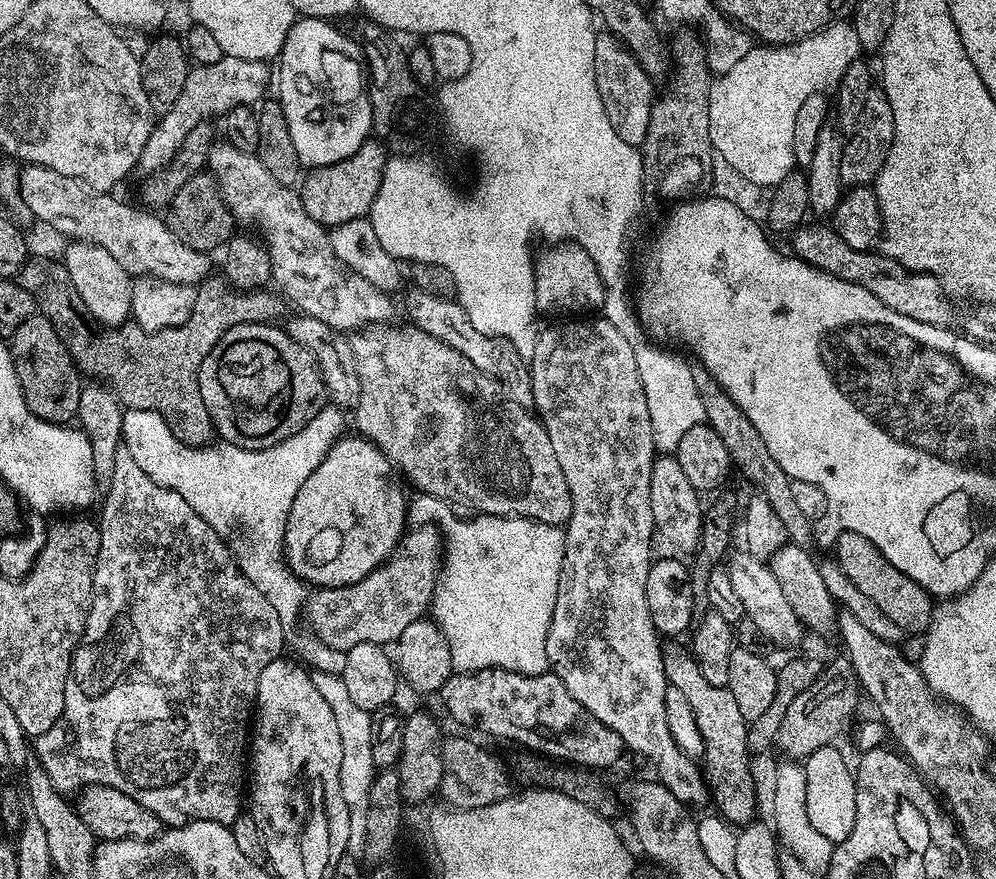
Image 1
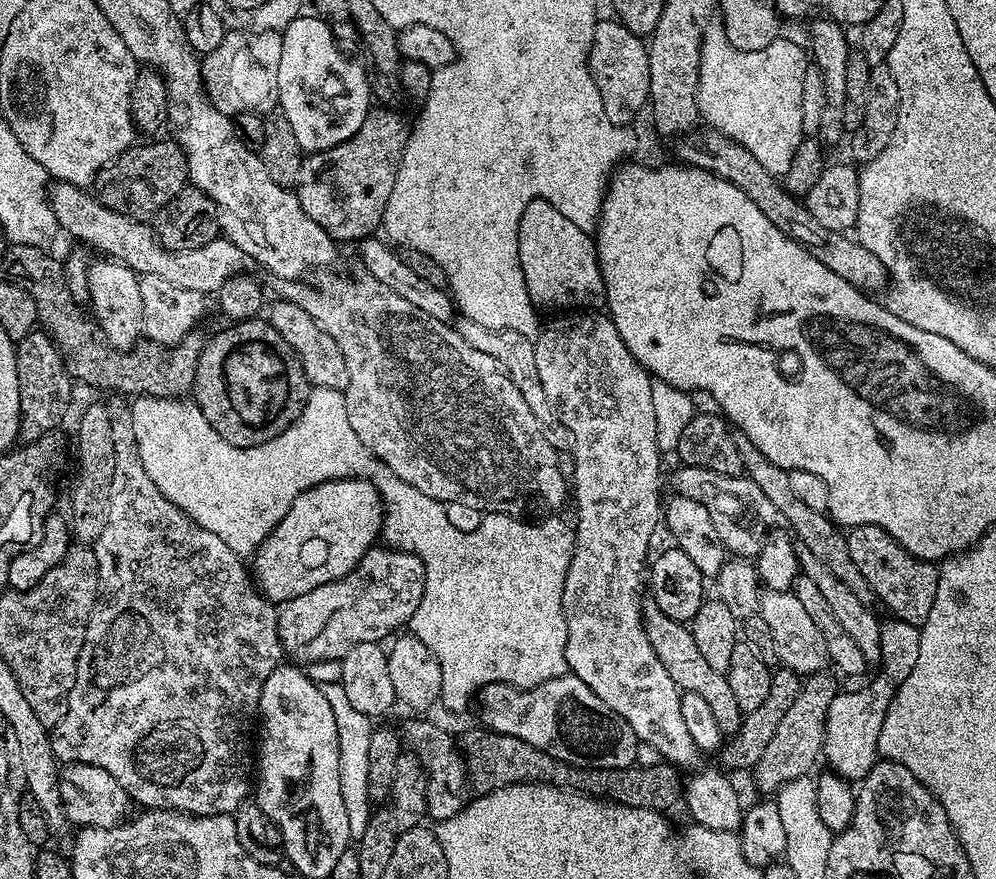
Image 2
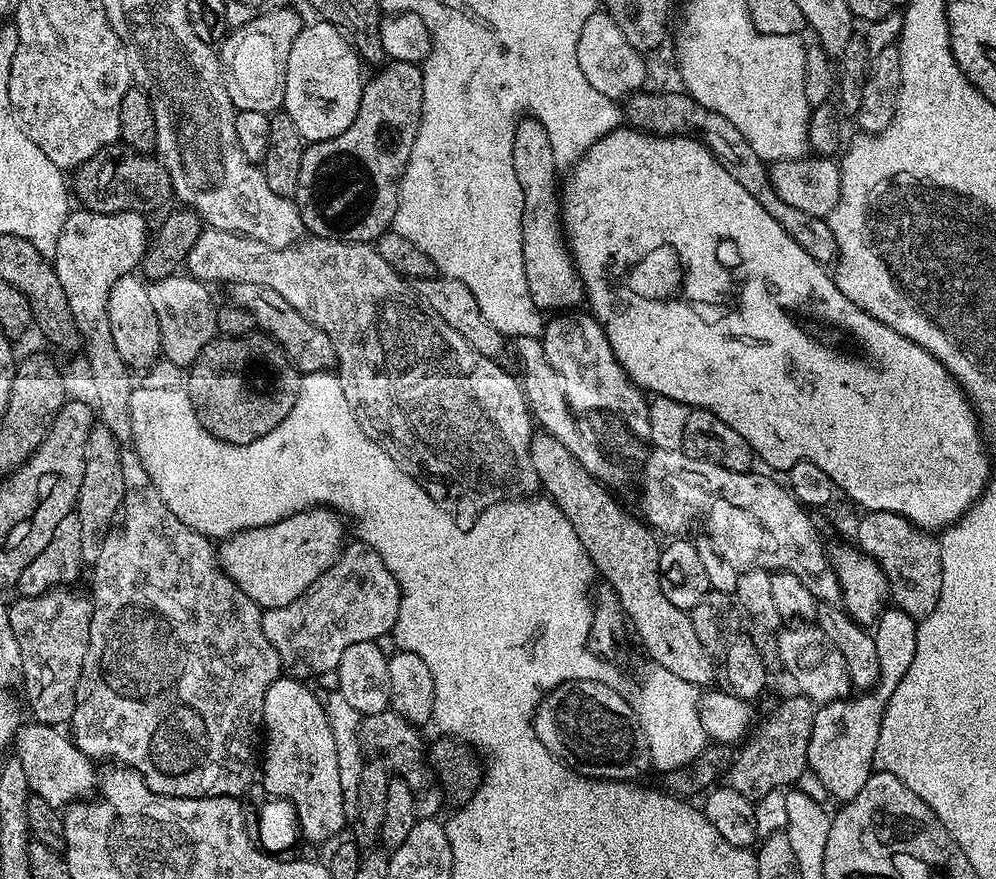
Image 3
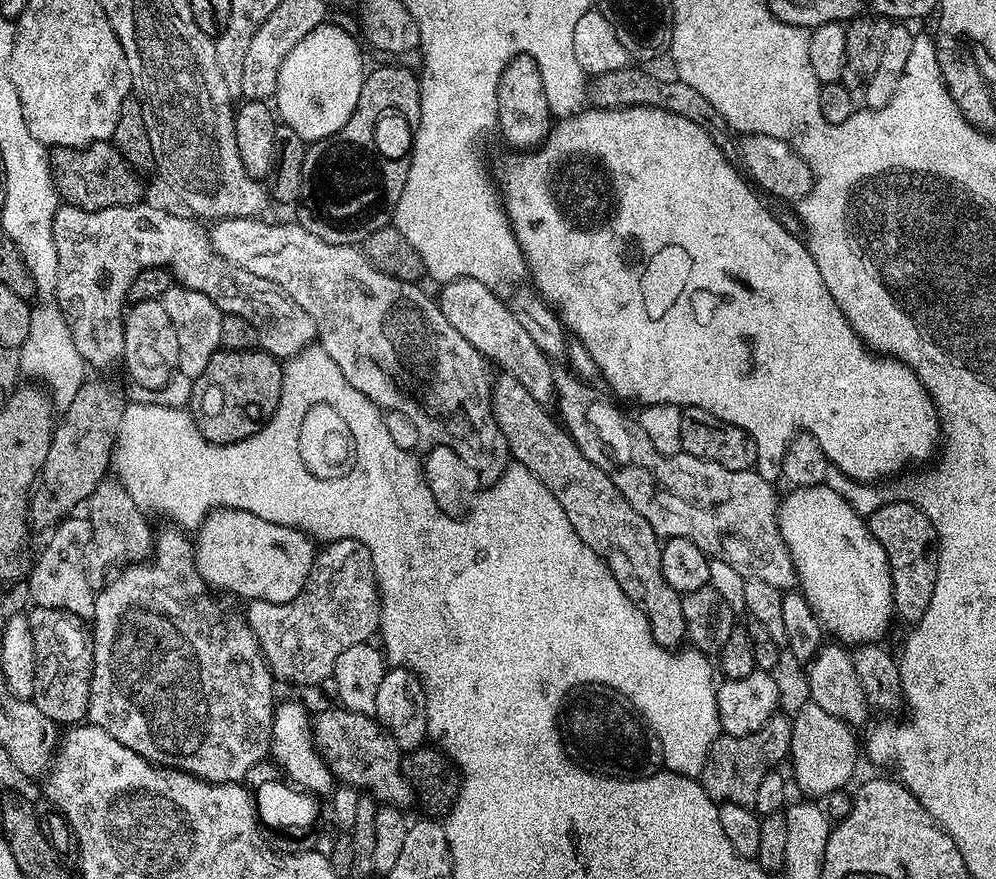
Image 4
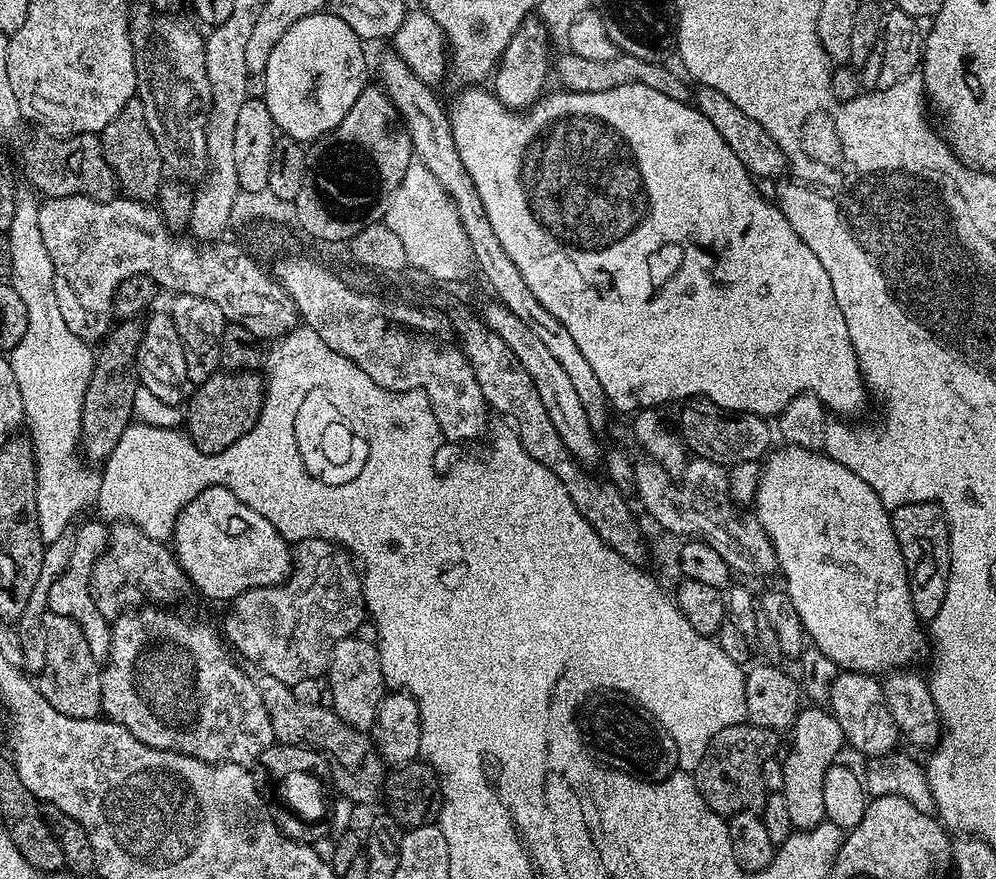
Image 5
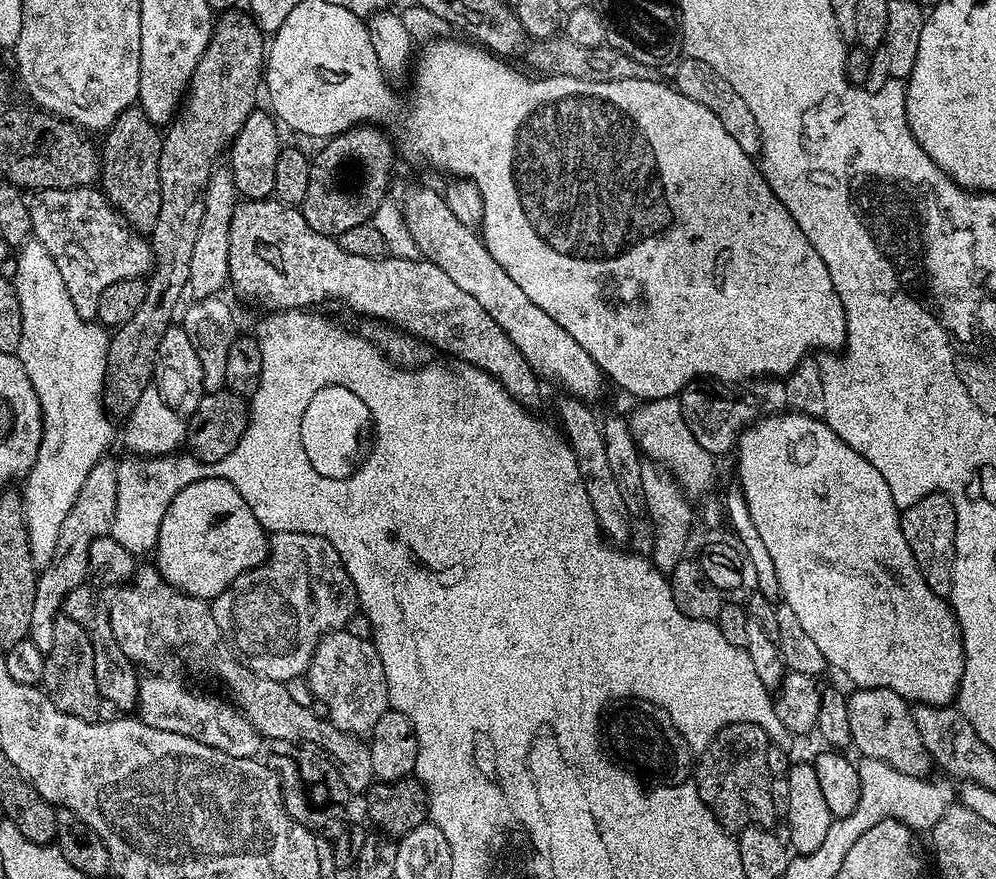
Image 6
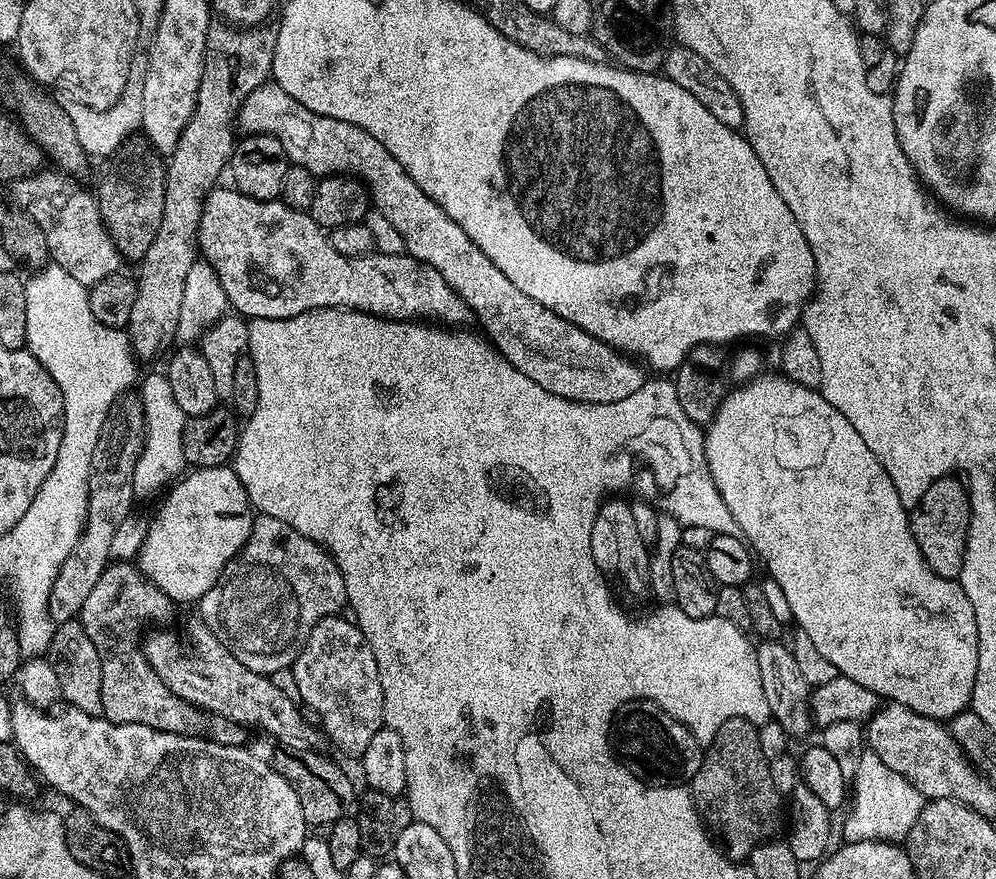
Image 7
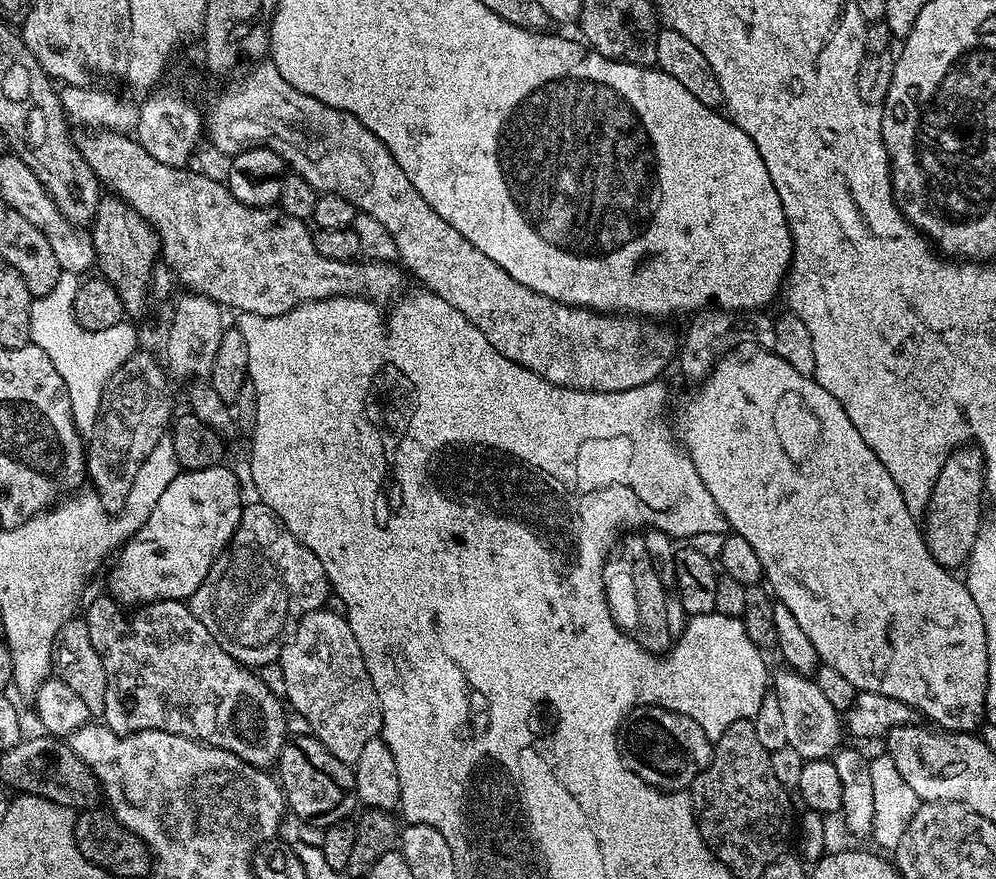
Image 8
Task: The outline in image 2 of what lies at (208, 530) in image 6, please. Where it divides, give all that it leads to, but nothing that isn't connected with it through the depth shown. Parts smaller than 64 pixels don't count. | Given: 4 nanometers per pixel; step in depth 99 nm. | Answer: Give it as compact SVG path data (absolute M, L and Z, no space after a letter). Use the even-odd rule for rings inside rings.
M349 478L331 480L308 488L278 526L261 542L254 553L254 583L261 596L282 606L287 600L310 594L326 582L340 580L381 539L384 527L384 503L368 480Z

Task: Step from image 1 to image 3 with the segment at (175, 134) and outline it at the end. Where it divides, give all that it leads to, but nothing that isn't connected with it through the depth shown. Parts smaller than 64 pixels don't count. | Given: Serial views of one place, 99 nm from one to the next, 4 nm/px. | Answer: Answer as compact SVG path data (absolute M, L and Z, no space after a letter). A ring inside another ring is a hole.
M289 6L263 12L242 27L232 28L220 41L218 55L222 78L237 112L258 110L271 114L283 109L286 62L290 58L290 46L294 46L294 38L298 38L302 27L302 19L294 8Z

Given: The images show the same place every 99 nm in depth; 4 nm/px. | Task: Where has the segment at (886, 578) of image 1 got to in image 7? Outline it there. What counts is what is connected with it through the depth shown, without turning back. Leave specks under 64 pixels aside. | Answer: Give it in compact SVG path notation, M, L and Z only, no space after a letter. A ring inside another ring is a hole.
M955 475L938 478L930 486L930 490L922 494L920 503L911 509L914 542L918 542L918 550L922 550L922 558L926 558L934 574L947 580L959 581L960 571L964 565L964 551L971 517L967 487L963 479Z

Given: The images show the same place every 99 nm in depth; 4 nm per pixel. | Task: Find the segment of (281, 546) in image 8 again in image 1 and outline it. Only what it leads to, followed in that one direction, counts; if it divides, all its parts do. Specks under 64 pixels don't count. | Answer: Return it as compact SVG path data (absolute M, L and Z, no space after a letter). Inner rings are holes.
M421 524L405 531L400 547L366 578L350 586L322 588L307 597L306 618L308 614L315 639L345 653L362 642L388 646L391 640L399 641L402 630L431 609L441 571L442 536L436 525Z

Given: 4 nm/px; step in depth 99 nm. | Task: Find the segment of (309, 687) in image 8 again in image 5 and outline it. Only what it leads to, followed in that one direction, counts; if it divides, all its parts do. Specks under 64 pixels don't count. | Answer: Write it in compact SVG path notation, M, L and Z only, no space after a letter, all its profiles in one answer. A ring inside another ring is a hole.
M359 635L347 636L338 641L328 660L326 687L334 694L333 712L350 726L361 730L371 729L374 718L378 714L378 706L386 695L386 685L382 666L380 665L380 649L371 639L360 640Z

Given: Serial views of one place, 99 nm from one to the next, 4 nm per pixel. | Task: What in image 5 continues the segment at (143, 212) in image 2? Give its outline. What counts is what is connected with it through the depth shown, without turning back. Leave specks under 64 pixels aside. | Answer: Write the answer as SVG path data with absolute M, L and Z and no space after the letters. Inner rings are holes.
M77 132L66 137L44 134L36 136L24 148L20 156L20 168L28 179L27 187L41 197L85 196L95 200L115 200L118 185L114 170L102 154L99 135L91 132Z

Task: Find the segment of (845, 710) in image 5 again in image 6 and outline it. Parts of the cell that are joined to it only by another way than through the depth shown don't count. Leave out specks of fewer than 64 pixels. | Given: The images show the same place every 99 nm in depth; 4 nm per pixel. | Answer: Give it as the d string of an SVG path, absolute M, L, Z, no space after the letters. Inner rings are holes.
M856 688L853 693L847 697L851 747L857 748L861 757L878 758L878 762L886 762L886 766L894 766L894 770L902 770L902 774L927 777L934 763L922 742L922 734L918 734L918 726L914 726L909 701L885 688Z

